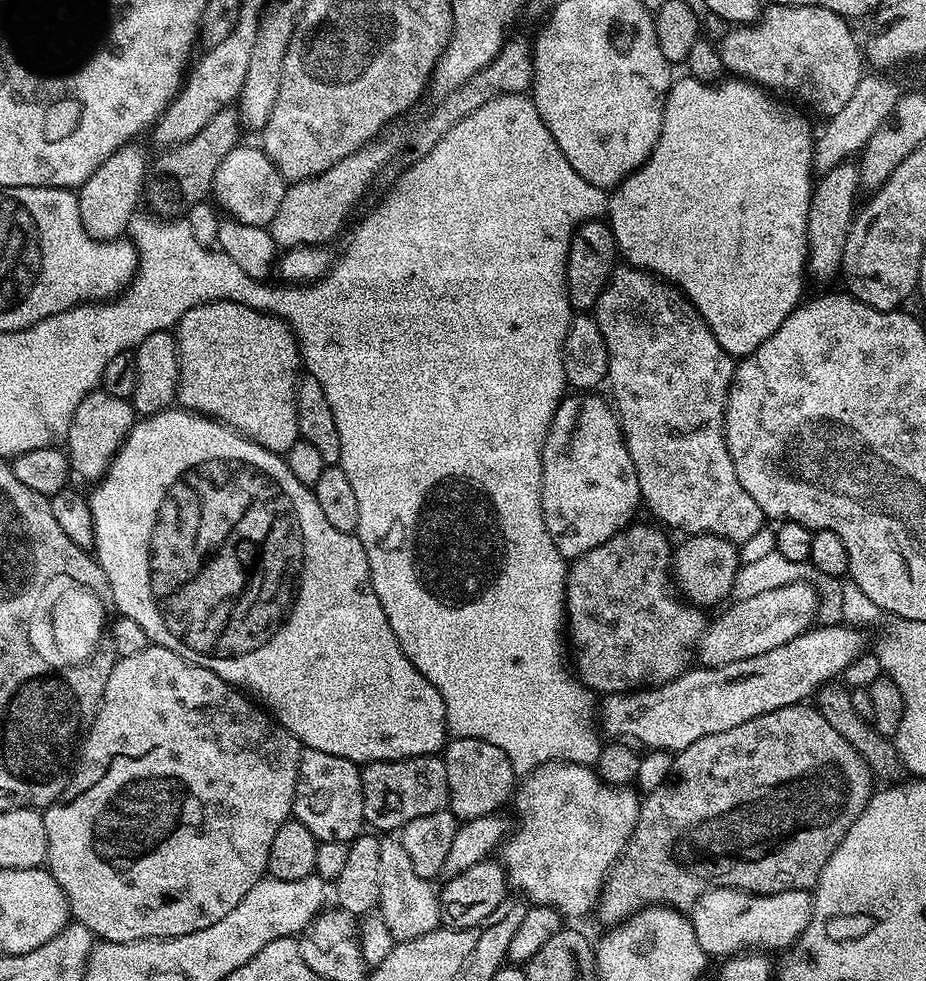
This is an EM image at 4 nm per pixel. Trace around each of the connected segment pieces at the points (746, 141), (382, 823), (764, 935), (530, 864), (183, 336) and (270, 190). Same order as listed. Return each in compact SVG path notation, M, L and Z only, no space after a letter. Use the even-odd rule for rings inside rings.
M687 74L673 79L668 97L664 103L664 125L660 131L658 142L650 154L650 158L640 168L626 177L608 196L608 212L612 233L616 239L619 255L624 256L633 268L643 268L667 280L669 284L680 289L687 299L692 301L700 312L706 326L716 336L716 341L733 358L752 355L794 309L801 307L804 296L804 280L808 266L808 215L814 187L814 169L812 166L812 146L814 128L811 128L798 113L784 104L779 104L775 95L769 94L759 84L739 78L724 78L719 82L697 80Z
M439 755L411 756L408 760L375 760L361 771L360 777L365 825L373 824L381 828L376 829L381 833L395 833L406 822L422 818L422 814L443 812L448 808L446 766Z
M712 888L696 899L690 919L699 946L714 958L730 958L747 950L787 949L809 925L812 897L811 891L804 888L758 896L737 888Z
M565 760L539 764L514 789L514 805L516 804L517 814L521 816L520 825L515 825L514 831L504 840L498 852L509 885L525 892L520 894L527 897L533 905L550 906L558 910L561 917L591 913L600 903L600 892L608 879L608 871L623 854L628 840L634 834L641 803L641 797L631 787L608 784L601 780L595 767L568 764Z
M213 300L206 304L194 306L183 316L179 324L174 329L176 338L176 349L180 351L180 381L176 391L176 400L179 407L189 411L198 412L202 416L211 416L213 420L218 420L229 428L235 428L240 435L248 440L253 440L258 446L262 446L271 452L286 454L290 446L300 439L298 430L298 410L296 409L296 382L302 372L302 361L300 358L300 347L296 345L296 336L285 320L279 320L276 316L271 316L268 312L260 312L257 308L242 306L238 302L229 300Z
M237 146L222 158L222 166L214 170L211 195L216 196L215 203L225 208L231 219L263 228L271 225L278 206L282 206L286 182L274 166L274 162L264 152L263 147L244 148Z

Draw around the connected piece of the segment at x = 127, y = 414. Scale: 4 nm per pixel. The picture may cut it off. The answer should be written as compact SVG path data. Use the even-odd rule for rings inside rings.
M103 390L86 394L86 398L78 402L78 410L74 410L74 418L66 437L66 451L73 473L84 480L92 480L91 482L103 478L137 419L131 400L114 398L114 394Z

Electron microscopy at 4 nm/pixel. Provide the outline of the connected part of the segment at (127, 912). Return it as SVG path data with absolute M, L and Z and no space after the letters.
M149 643L146 650L138 650L138 654L119 657L115 662L117 664L112 669L107 669L104 699L100 701L100 709L94 718L94 722L88 727L88 731L84 733L84 739L78 749L78 763L71 773L68 784L62 790L60 797L43 809L44 821L46 822L46 842L48 843L46 867L54 878L54 882L58 882L58 886L62 886L62 894L66 894L71 919L75 923L86 926L86 930L90 930L93 937L99 938L101 941L110 944L125 944L135 940L159 940L170 936L194 934L194 930L206 930L206 926L214 926L214 922L222 922L222 918L226 918L226 914L230 914L230 910L234 910L234 906L238 906L238 902L242 902L242 898L246 898L246 894L250 894L250 890L254 890L256 883L265 879L274 834L278 834L278 826L282 826L293 815L292 803L296 797L296 783L298 782L302 745L291 732L287 732L280 725L279 720L269 715L259 703L249 699L241 689L228 684L222 678L218 678L218 674L214 674L214 670L206 670L202 666L174 654L174 650L164 648L160 644Z

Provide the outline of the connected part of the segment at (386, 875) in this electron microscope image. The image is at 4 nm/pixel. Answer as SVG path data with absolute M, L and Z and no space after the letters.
M384 838L378 850L379 870L382 870L382 890L378 915L384 919L395 943L409 941L441 927L440 898L433 881L418 878L414 865L398 838Z

